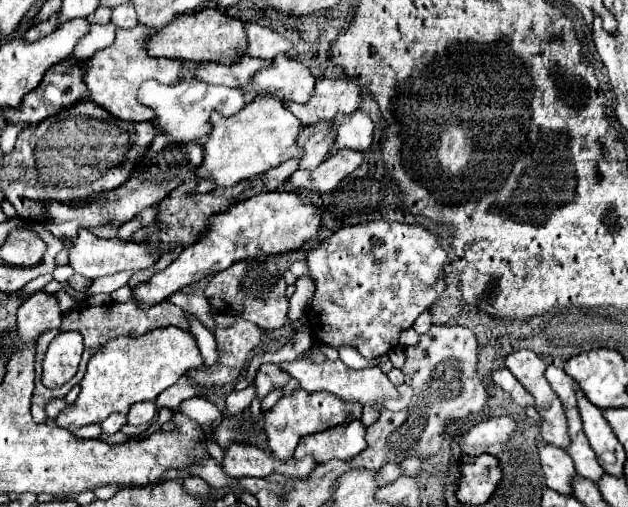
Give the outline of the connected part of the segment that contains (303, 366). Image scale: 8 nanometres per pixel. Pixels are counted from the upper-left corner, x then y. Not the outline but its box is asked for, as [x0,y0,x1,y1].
[278,357,398,409]

